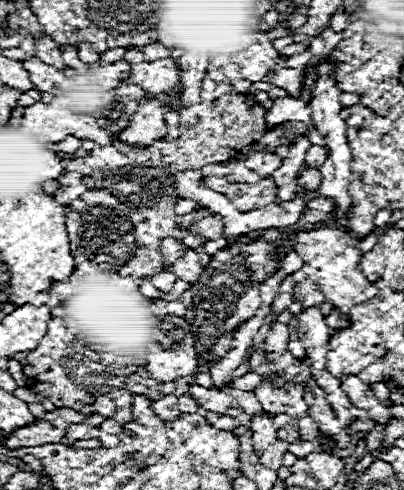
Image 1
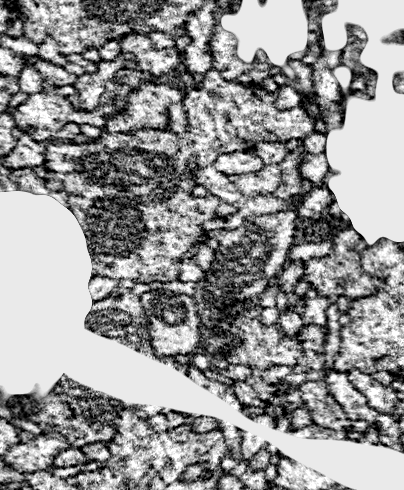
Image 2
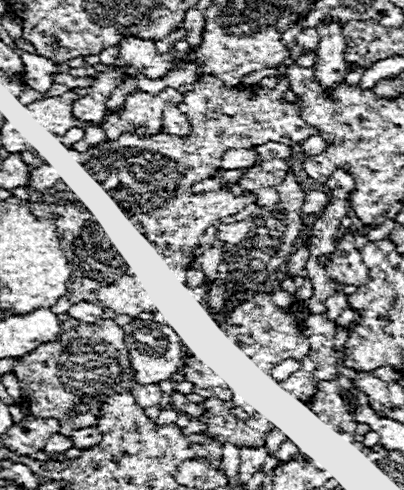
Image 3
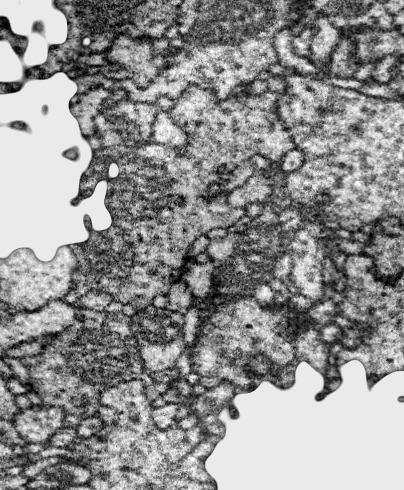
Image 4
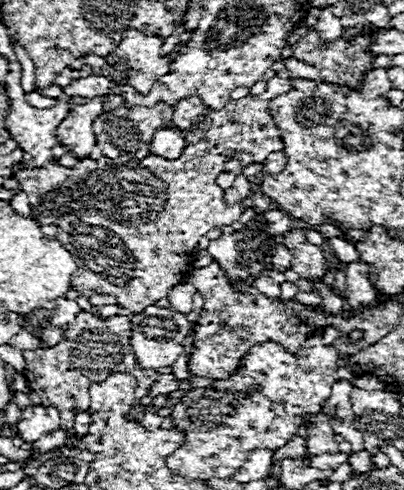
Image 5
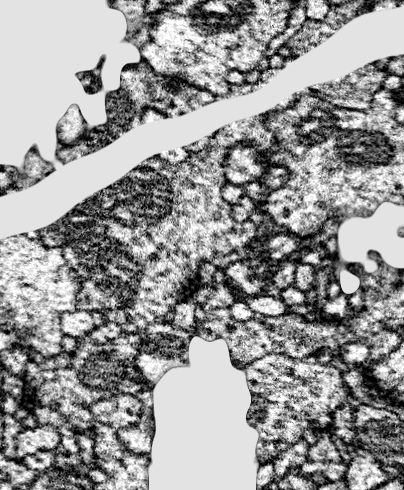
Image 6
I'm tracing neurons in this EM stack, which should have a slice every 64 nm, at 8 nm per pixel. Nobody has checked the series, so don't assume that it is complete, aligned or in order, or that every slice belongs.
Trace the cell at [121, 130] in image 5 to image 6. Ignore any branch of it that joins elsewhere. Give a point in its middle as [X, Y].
[116, 103]

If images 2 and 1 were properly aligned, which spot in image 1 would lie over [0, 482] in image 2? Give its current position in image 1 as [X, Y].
[7, 454]

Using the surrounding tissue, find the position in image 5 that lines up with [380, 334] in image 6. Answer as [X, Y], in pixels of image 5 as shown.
[380, 316]

